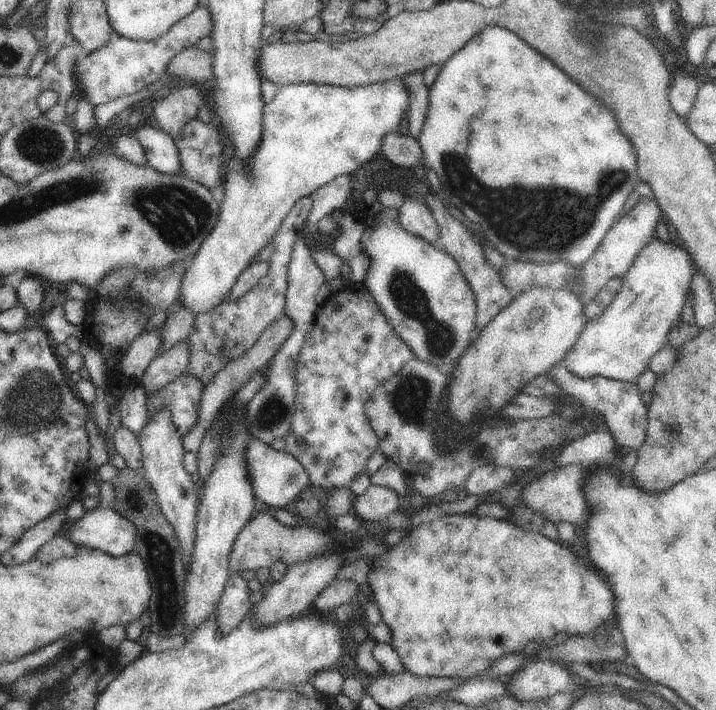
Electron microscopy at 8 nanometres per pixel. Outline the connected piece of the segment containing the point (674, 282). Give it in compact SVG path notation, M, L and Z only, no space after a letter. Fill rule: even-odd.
M672 237L667 242L651 240L625 274L616 298L587 324L567 352L563 365L581 377L603 376L635 382L648 369L652 357L668 346L670 331L680 321L686 299L692 295L696 274L698 270L690 260L690 251L680 237Z

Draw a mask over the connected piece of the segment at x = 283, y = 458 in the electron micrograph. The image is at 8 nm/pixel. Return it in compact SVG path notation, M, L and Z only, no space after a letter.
M257 440L247 442L245 450L245 460L247 461L247 474L251 479L251 484L256 500L261 500L271 508L280 509L292 506L298 500L298 493L306 486L312 486L309 474L304 470L293 456L286 451L277 451L270 445L265 445Z

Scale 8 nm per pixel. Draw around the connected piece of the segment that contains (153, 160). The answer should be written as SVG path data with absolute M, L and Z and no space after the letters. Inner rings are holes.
M139 124L135 137L144 149L147 162L155 169L165 173L182 171L178 149L169 134L148 124Z

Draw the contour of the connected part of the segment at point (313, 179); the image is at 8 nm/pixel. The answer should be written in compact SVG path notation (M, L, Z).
M406 76L356 88L294 83L276 89L274 98L263 106L261 137L256 150L247 159L232 155L226 164L225 194L220 203L219 219L183 274L178 298L182 308L188 308L197 317L224 303L238 277L271 244L282 221L300 198L312 196L324 183L340 175L351 174L381 152L384 135L405 127L408 120L409 100L402 83Z

